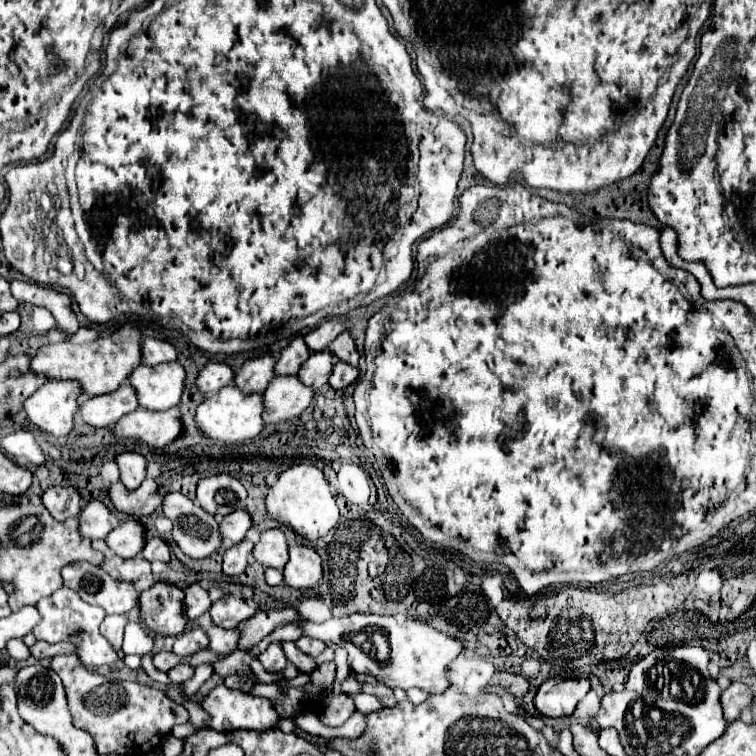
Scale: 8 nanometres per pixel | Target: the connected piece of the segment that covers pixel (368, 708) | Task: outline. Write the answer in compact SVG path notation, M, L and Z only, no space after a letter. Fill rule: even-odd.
M360 693L351 698L354 701L356 710L364 715L368 715L374 711L379 711L384 707L380 699L375 695Z

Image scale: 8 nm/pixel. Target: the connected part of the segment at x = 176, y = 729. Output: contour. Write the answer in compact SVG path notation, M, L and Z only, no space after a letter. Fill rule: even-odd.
M188 721L186 723L174 726L171 731L171 735L178 739L184 740L198 731L199 729Z

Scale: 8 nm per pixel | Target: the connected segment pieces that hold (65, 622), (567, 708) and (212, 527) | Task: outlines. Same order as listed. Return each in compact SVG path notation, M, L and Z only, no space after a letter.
M68 587L58 589L54 595L48 599L42 599L36 609L42 615L42 621L34 627L36 639L44 639L48 643L60 643L60 641L69 641L77 647L77 655L84 665L110 665L118 659L116 651L110 649L110 643L100 635L98 625L104 619L104 609L96 605L84 603L78 593L74 593Z
M548 679L540 685L534 707L544 717L572 715L576 703L590 691L588 679Z
M168 493L162 503L164 515L174 523L176 545L192 559L206 559L222 547L220 525L214 515L192 503L182 493Z

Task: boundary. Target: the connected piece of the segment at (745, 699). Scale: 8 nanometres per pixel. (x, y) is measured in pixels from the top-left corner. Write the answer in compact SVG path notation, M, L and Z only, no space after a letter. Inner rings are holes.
M730 683L730 687L720 695L720 705L726 723L732 723L744 707L750 707L750 701L752 701L752 693L744 683Z

